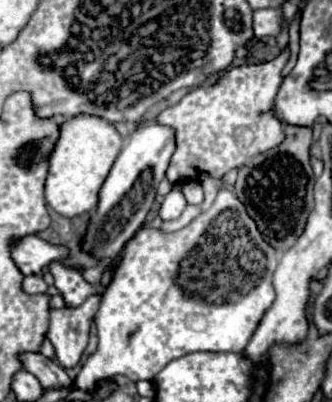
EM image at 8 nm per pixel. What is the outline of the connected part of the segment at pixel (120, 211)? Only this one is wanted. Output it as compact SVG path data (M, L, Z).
M144 118L136 124L100 190L98 210L90 218L90 226L84 238L86 252L92 252L98 258L116 258L122 252L124 244L144 224L146 214L156 198L156 186L166 178L166 168L174 150L176 130L172 126L160 124L156 118Z

